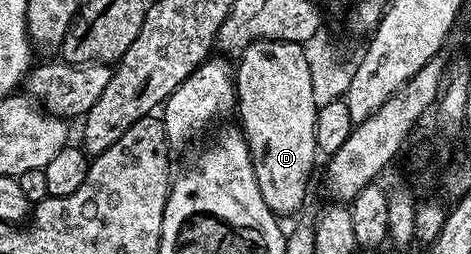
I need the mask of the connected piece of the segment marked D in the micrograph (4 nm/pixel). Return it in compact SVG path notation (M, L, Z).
M254 42L246 46L238 58L239 66L237 62L233 70L238 125L247 139L261 196L265 196L265 204L269 204L276 216L291 214L301 209L307 198L307 181L311 178L317 157L314 134L317 105L313 98L313 84L310 83L309 62L305 60L305 52L298 42Z

